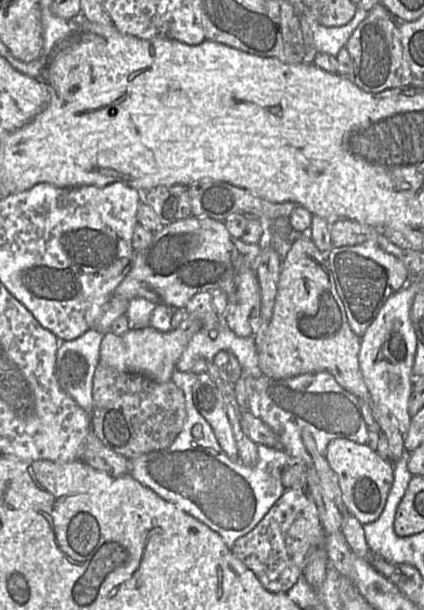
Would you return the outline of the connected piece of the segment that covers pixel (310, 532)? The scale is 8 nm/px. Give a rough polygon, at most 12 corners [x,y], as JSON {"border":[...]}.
{"border":[[307,488],[286,489],[232,553],[272,593],[326,532]]}

